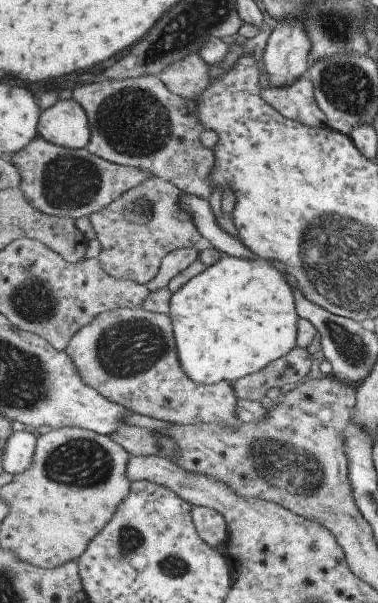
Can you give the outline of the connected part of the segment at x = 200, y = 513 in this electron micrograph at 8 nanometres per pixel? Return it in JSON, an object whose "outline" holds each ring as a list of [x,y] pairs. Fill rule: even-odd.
{"outline":[[[194,507],[192,516],[203,542],[207,542],[212,548],[217,548],[226,540],[228,524],[220,512],[207,507]]]}

